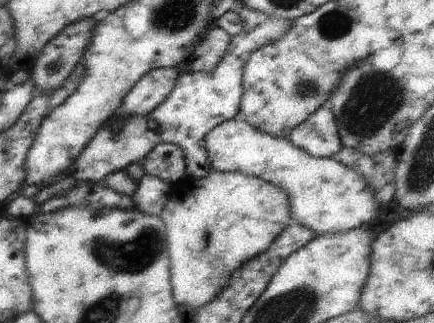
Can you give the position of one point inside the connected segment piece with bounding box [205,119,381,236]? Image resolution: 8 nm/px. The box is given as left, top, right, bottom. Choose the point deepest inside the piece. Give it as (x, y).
(325, 196)

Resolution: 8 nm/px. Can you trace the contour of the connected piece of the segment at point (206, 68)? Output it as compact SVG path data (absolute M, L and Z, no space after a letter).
M210 28L195 47L188 68L210 73L221 62L231 41L232 36L222 28Z

